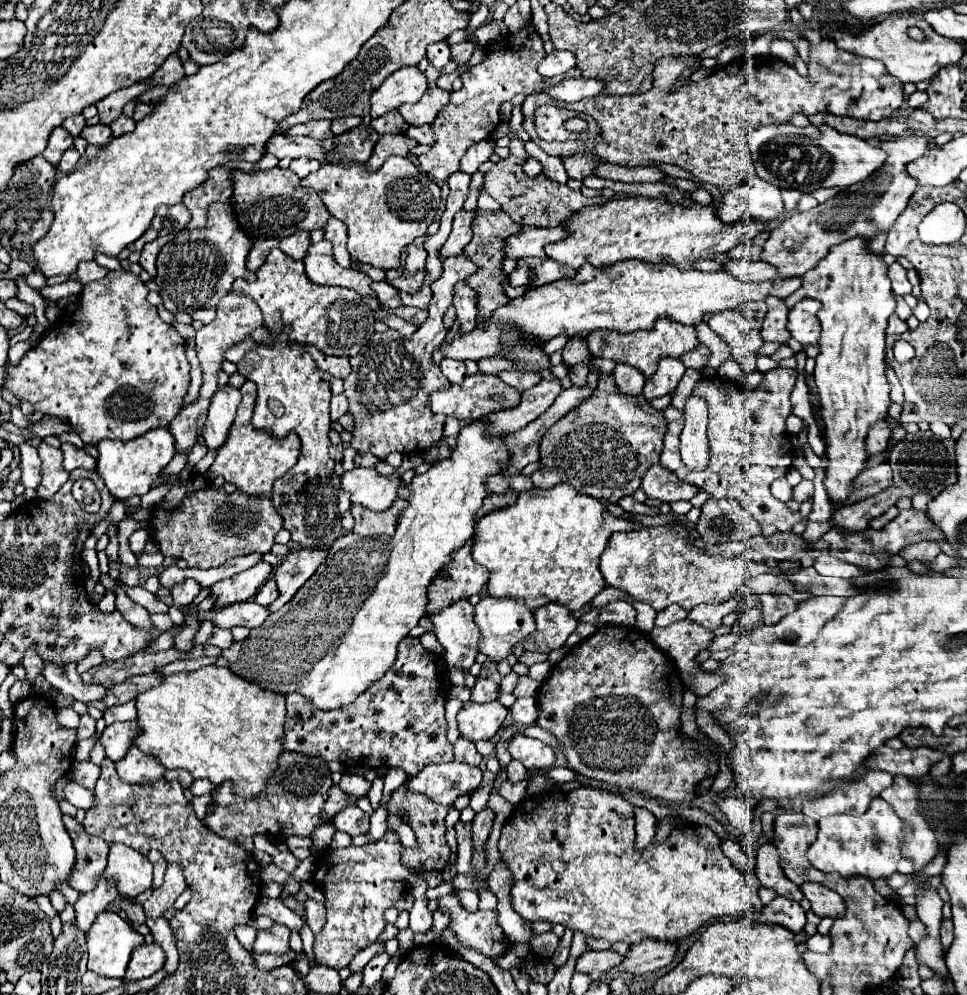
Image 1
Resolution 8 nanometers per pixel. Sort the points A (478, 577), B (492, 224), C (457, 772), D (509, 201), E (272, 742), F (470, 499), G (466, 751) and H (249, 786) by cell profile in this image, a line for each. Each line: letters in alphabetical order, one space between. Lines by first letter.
A
B
C
D
E H
F
G

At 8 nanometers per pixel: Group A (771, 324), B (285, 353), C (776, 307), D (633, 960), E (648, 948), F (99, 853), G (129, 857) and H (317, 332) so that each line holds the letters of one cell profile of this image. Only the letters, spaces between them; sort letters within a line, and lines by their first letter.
A C
B
D E
F
G
H

